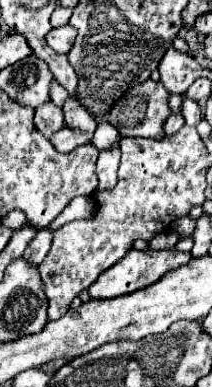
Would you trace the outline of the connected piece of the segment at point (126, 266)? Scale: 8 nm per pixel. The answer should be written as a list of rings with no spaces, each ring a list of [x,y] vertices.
[[[131,249],[115,267],[111,267],[111,271],[103,271],[103,275],[99,275],[99,279],[89,287],[89,293],[93,299],[109,299],[109,297],[119,297],[137,289],[143,289],[151,283],[155,283],[157,279],[161,279],[167,271],[177,269],[181,265],[187,265],[187,261],[191,261],[189,253],[177,251],[173,249],[161,249],[161,251],[139,251],[139,249]]]

